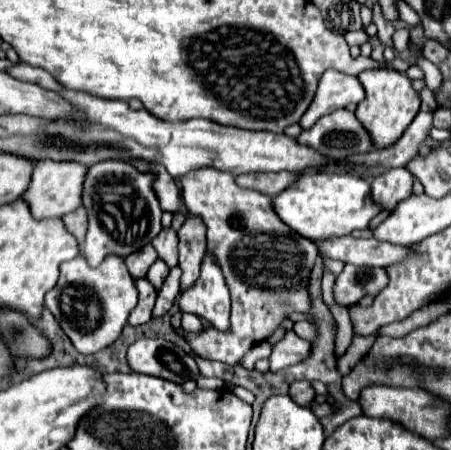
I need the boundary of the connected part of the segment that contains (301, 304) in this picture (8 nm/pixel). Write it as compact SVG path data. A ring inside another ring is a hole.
M202 167L200 171L190 171L188 175L182 175L178 179L182 189L182 199L190 213L198 215L206 225L206 239L208 239L208 251L216 255L214 259L222 267L222 273L226 277L226 285L232 291L232 331L222 333L214 327L206 327L200 335L188 333L186 341L194 355L210 361L224 361L228 365L238 365L240 357L254 347L260 341L266 341L278 325L286 319L288 313L298 311L304 313L310 307L308 297L308 275L310 269L318 257L316 245L310 239L296 237L290 233L290 229L278 219L278 215L272 211L272 199L264 193L242 189L236 185L234 175L228 175L226 171L216 171L210 167Z

